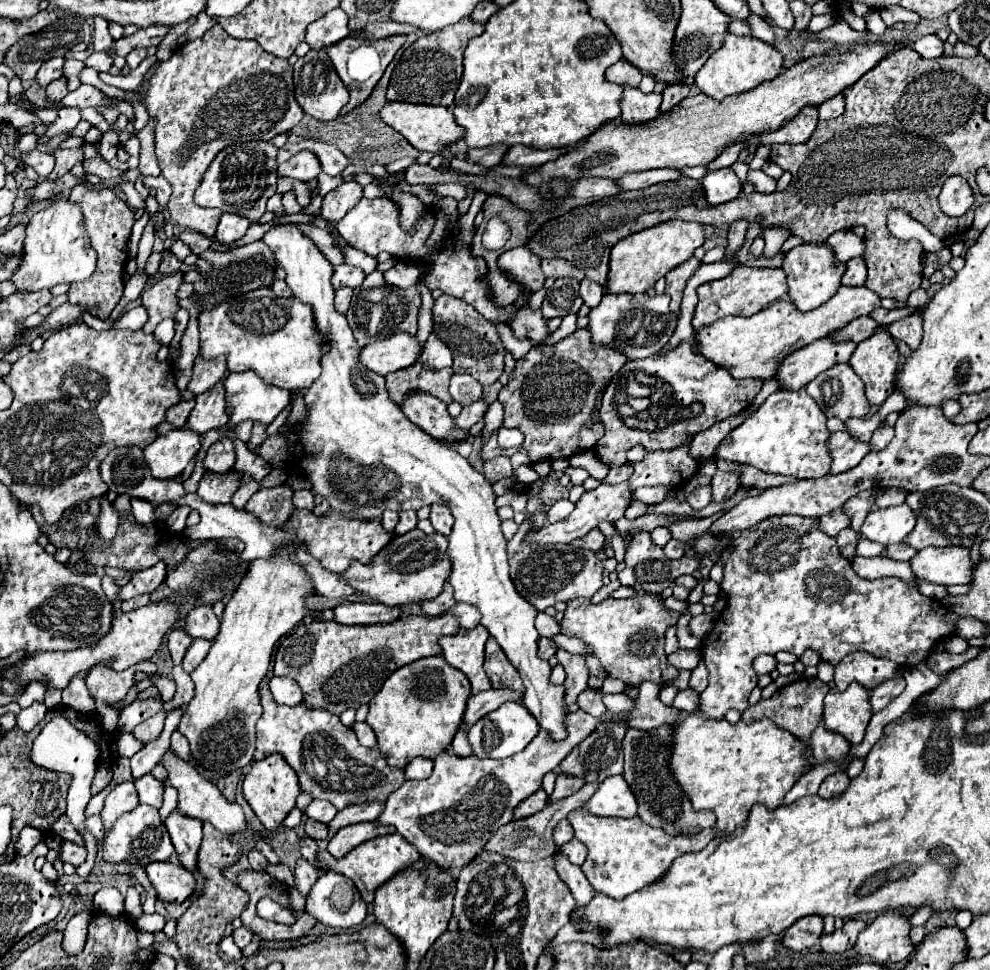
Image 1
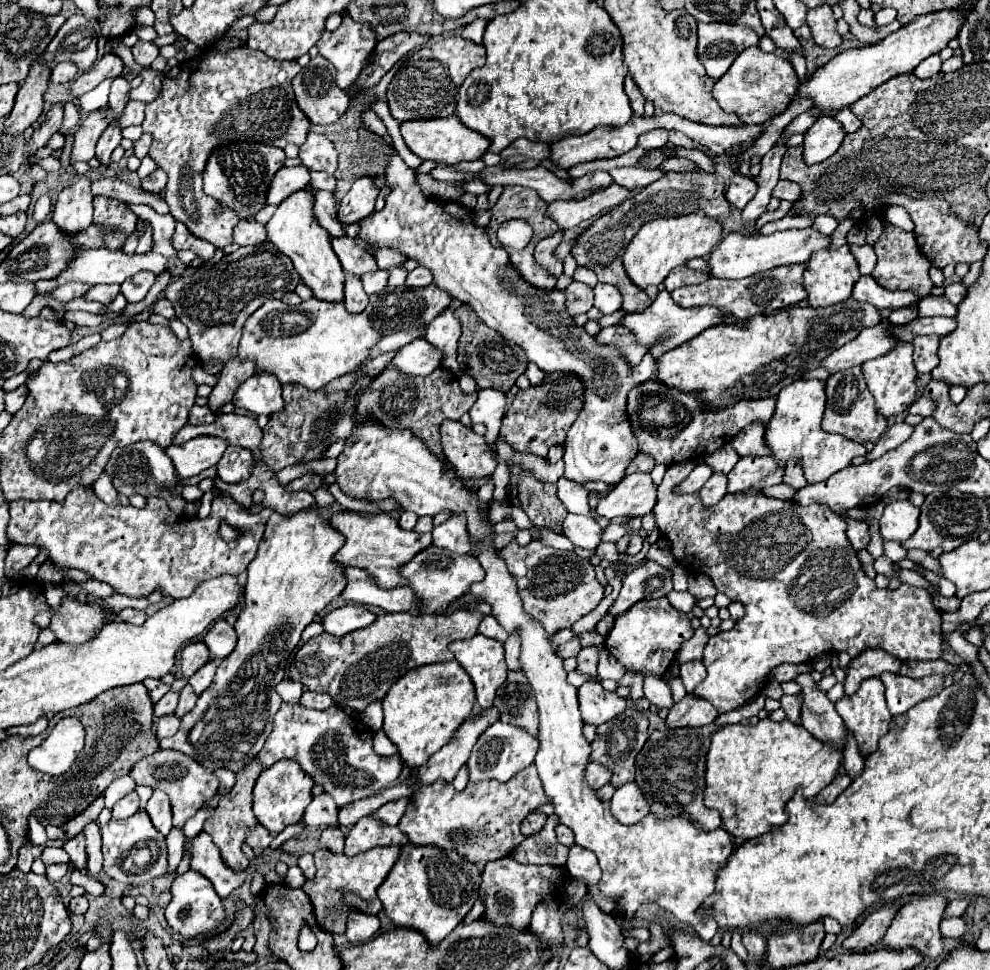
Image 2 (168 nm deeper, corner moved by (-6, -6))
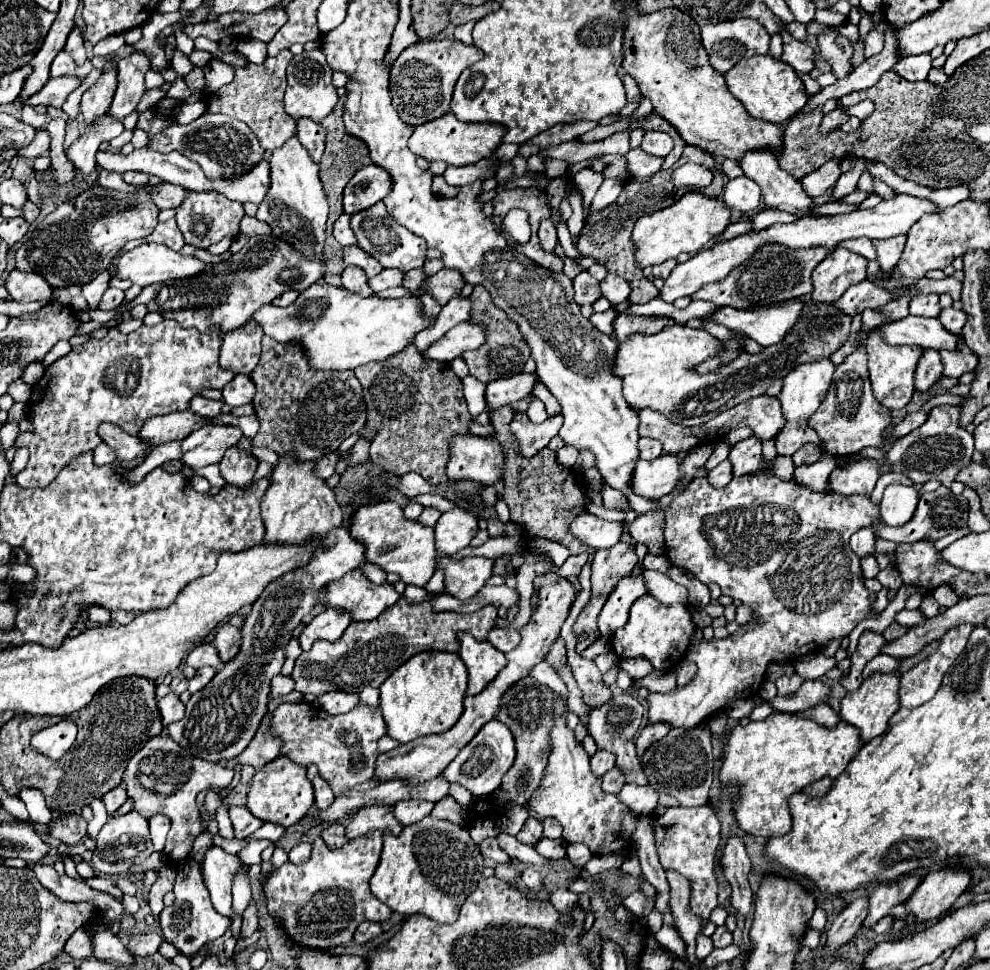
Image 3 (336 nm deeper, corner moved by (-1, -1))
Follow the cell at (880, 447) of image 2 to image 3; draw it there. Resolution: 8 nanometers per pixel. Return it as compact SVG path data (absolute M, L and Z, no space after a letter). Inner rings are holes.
M917 411L917 413L909 413L899 425L895 425L893 429L891 429L891 433L889 433L889 437L891 439L899 439L899 437L903 437L903 435L907 435L907 433L911 433L913 429L917 429L917 427L921 427L925 421L927 421L927 415L929 413L923 413L923 411Z

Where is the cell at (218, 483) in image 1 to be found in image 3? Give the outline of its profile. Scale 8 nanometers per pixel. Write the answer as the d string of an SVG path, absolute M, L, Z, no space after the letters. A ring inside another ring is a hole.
M263 337L261 347L261 359L249 375L257 387L253 407L261 421L261 429L253 437L255 447L269 447L277 455L293 453L299 459L319 459L337 451L349 435L365 427L367 405L353 371L309 369L309 361L297 345L281 345L271 337Z

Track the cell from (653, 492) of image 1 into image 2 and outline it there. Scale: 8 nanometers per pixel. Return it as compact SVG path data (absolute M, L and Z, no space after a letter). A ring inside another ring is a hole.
M708 464L696 466L680 484L676 484L674 494L692 494L702 488L702 484L712 476L712 468Z

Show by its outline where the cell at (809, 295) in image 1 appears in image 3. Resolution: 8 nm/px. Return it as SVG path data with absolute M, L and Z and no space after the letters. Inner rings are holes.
M837 247L813 271L811 299L815 303L835 303L851 285L865 281L865 271L865 257Z

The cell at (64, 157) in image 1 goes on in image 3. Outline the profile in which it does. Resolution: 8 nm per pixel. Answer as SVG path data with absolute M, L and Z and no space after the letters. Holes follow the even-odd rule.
M117 67L103 71L101 77L83 93L81 113L87 123L93 123L97 115L103 115L113 101L113 89L117 89Z

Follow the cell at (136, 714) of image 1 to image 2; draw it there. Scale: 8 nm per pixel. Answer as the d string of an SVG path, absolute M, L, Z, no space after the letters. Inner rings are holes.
M168 692L158 704L154 704L154 722L156 718L160 716L166 716L166 714L172 714L176 710L176 704L178 704L178 692Z

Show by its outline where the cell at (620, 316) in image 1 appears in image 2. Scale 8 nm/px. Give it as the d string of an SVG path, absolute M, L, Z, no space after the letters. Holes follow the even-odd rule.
M662 290L658 294L658 298L646 310L642 310L642 312L626 312L626 316L618 324L628 328L630 332L634 332L636 340L642 342L642 346L646 346L654 358L660 358L668 350L672 350L672 348L680 346L682 342L690 340L692 336L700 334L702 330L706 330L706 328L710 328L714 324L722 324L722 322L740 324L742 320L726 318L724 312L720 312L716 308L708 308L708 306L704 306L704 308L682 308L682 306L674 304L668 290Z

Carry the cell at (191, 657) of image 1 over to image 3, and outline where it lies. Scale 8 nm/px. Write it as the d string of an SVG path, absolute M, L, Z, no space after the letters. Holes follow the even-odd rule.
M201 667L193 679L189 679L189 693L197 693L201 691L213 677L217 675L217 669L213 667Z

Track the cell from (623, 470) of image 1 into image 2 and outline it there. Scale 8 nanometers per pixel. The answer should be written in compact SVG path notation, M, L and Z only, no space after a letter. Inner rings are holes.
M638 454L632 462L630 462L630 466L626 468L626 474L634 474L634 472L650 472L654 468L654 460L650 458L650 456L646 456L646 454Z

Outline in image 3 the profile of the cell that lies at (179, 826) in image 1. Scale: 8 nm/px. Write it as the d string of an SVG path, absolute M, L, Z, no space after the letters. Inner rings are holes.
M211 847L205 853L205 861L203 861L205 885L209 889L213 907L221 915L231 919L229 929L235 939L241 939L241 917L237 913L233 913L231 883L233 883L233 877L239 867L243 867L243 863L235 855L225 853L221 847Z

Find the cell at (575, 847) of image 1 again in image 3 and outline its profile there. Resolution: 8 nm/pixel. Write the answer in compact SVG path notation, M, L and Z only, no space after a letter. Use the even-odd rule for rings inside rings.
M573 843L573 845L567 845L567 857L573 865L585 865L593 855L589 853L589 849L581 843Z

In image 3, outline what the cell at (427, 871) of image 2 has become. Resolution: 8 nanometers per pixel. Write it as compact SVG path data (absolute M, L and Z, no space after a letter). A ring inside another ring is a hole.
M425 817L419 823L403 827L401 835L397 837L393 837L391 833L383 833L381 861L375 875L371 877L371 891L379 901L389 905L395 913L401 915L421 913L437 923L453 923L457 921L465 899L477 889L481 875L483 875L483 855L479 851L479 845L471 839L469 829L453 825L451 821Z

